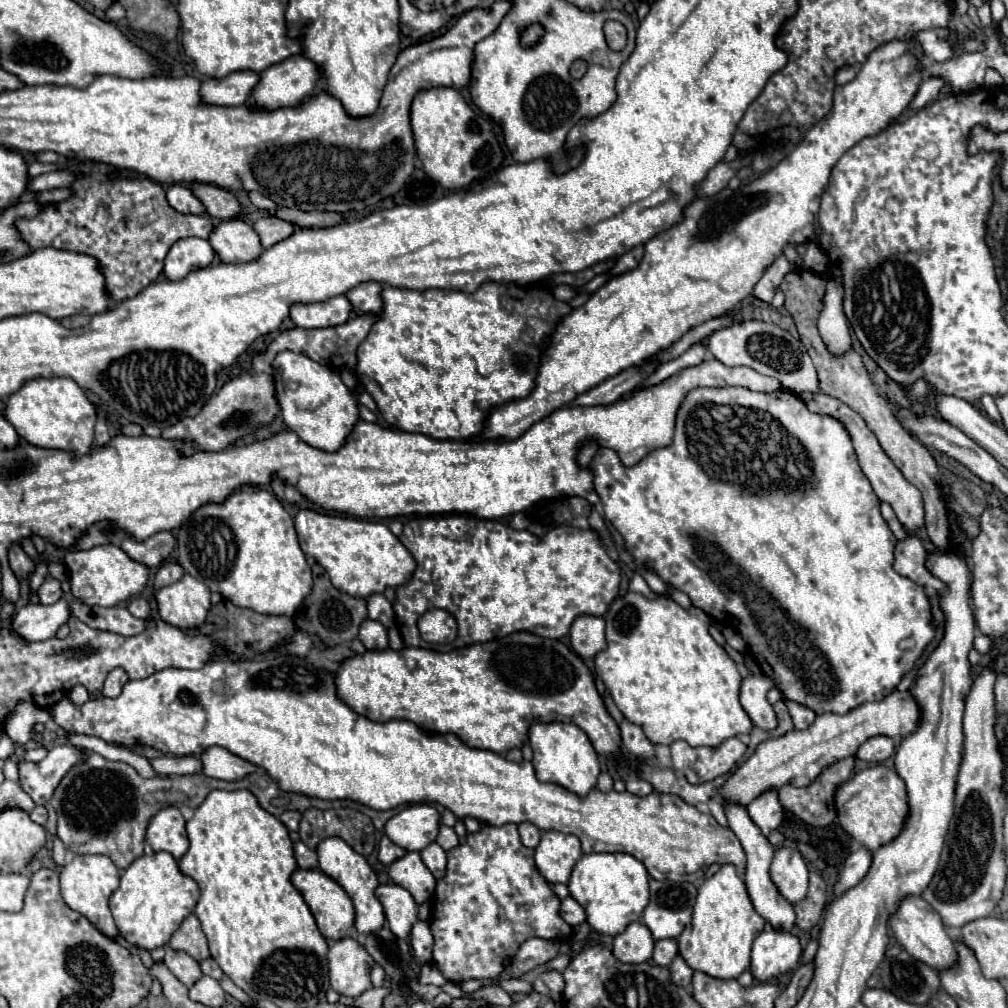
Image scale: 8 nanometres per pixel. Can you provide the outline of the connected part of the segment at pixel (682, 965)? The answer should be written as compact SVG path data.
M675 956L673 964L671 964L671 978L677 986L683 986L689 990L691 986L691 978L693 978L693 970L687 966L687 962L681 958L681 956Z

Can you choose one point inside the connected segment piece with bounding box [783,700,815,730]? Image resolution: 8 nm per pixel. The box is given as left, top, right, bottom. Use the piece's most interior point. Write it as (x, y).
(801, 715)

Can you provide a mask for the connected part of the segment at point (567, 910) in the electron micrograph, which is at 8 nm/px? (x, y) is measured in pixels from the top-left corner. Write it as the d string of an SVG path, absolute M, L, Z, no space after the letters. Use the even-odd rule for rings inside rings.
M571 896L561 902L561 916L571 926L579 926L579 924L583 924L587 920L587 914L585 914L583 906Z

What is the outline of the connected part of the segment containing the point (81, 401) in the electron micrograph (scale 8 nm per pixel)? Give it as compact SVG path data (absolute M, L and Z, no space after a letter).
M71 378L29 380L19 392L9 396L5 418L13 424L17 434L33 446L79 450L79 454L87 454L87 450L93 446L93 426L97 412L87 394Z

